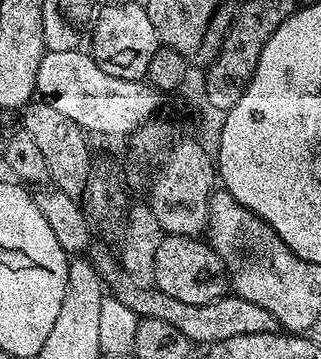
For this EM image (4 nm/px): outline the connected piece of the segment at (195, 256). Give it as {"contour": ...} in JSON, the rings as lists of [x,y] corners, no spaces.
{"contour":[[[165,235],[154,259],[154,287],[181,302],[205,304],[229,295],[230,277],[222,258],[218,258],[218,254],[203,239]]]}

